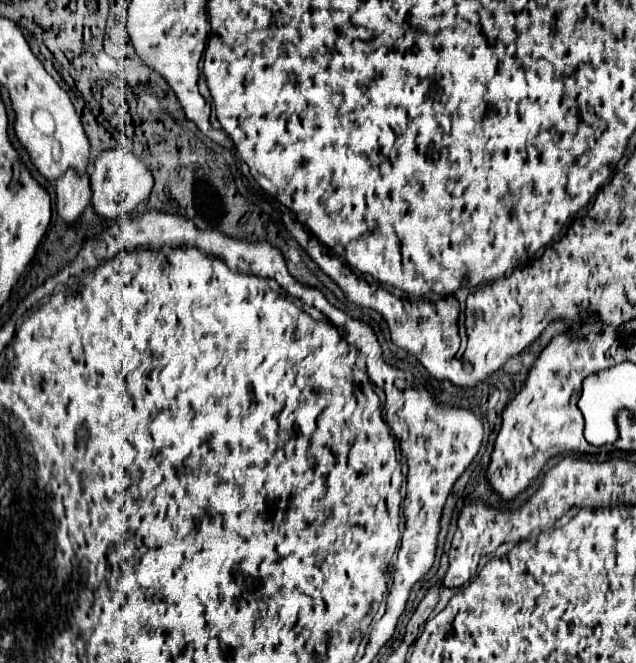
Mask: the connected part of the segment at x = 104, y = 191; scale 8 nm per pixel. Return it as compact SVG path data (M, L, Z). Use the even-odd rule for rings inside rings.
M127 142L117 144L111 150L103 150L93 162L91 172L91 190L93 190L93 208L99 216L115 220L125 214L133 214L145 196L151 194L153 176L151 170L129 150Z

